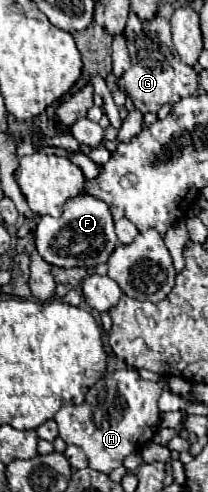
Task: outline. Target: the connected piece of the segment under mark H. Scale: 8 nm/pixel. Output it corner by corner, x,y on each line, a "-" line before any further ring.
133,367
109,371
85,395
81,405
63,405
53,417
59,425
59,437
67,445
77,445
85,451
89,467
101,473
111,473
123,465
123,459
149,443
159,427
157,399
165,389
163,383
145,381

